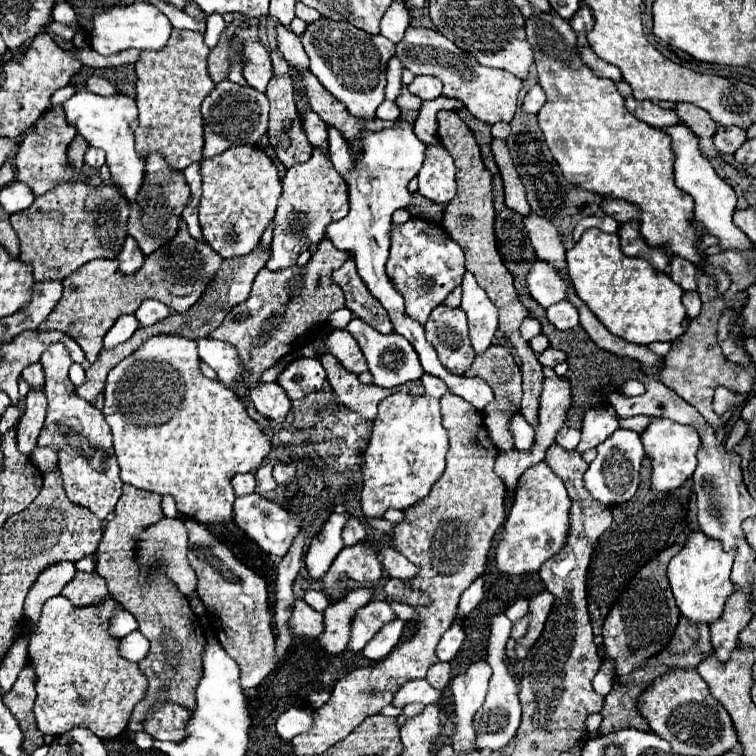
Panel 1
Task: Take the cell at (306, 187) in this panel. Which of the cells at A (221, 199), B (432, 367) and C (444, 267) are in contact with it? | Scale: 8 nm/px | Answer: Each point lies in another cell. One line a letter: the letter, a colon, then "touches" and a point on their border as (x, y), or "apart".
A: touches (278, 199)
B: touches (348, 194)
C: apart

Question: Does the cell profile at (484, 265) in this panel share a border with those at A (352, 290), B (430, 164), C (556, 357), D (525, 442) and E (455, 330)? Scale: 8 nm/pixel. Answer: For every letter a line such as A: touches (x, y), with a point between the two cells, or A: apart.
A: apart
B: touches (455, 172)
C: touches (539, 361)
D: touches (526, 421)
E: apart

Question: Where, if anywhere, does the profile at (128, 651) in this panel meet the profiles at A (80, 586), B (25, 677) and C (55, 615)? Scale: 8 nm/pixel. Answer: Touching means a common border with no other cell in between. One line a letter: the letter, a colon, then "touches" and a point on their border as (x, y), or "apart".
A: apart
B: apart
C: touches (123, 656)

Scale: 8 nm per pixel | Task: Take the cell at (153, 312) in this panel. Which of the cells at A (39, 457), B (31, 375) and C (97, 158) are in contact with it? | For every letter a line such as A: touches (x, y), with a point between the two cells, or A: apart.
A: apart
B: apart
C: apart

